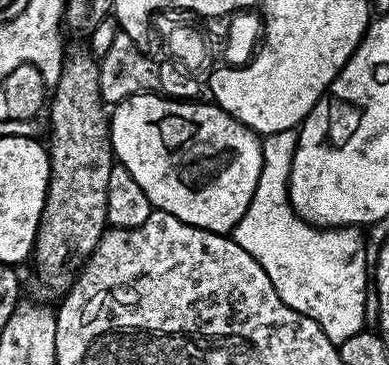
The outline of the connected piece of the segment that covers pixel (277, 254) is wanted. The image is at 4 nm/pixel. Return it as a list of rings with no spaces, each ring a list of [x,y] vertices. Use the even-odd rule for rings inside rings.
[[[298,129],[273,132],[262,139],[261,178],[245,216],[235,226],[233,237],[273,280],[277,296],[289,308],[309,316],[333,343],[349,340],[365,328],[369,298],[369,258],[364,231],[358,226],[320,228],[306,222],[291,207],[289,176],[299,139]]]

